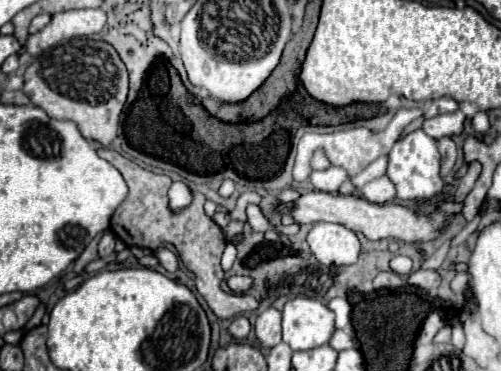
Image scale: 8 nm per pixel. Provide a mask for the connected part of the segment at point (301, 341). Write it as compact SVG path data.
M296 297L282 311L282 339L292 351L310 351L328 345L336 327L334 313L316 299Z

